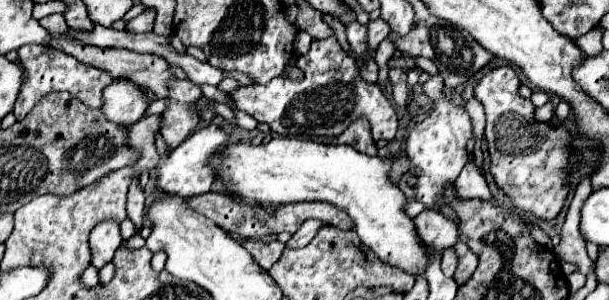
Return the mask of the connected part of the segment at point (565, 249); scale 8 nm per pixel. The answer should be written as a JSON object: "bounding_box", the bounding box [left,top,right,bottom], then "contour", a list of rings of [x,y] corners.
{"bounding_box":[553,176,593,274],"contour":[[[585,176],[579,184],[577,184],[577,190],[575,190],[575,198],[569,206],[569,212],[567,212],[567,220],[563,224],[563,230],[561,230],[561,242],[559,246],[553,250],[555,255],[561,262],[574,263],[579,272],[583,274],[591,274],[593,270],[593,262],[591,258],[587,256],[586,242],[579,232],[579,210],[581,210],[581,204],[583,200],[591,194],[591,182],[589,178]]]}

